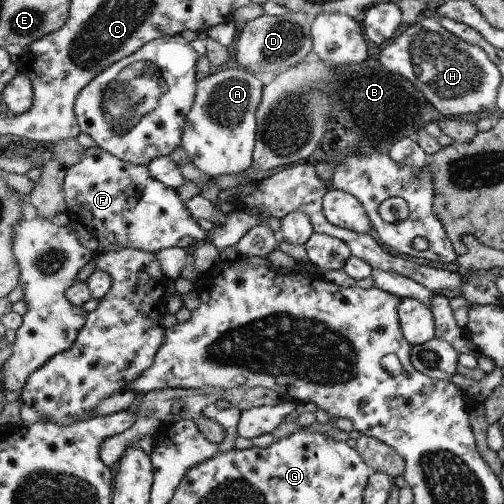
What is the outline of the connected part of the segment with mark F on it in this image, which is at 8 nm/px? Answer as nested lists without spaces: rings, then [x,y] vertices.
[[[98,146],[87,148],[82,160],[77,165],[68,167],[64,182],[64,195],[66,203],[64,212],[69,214],[68,226],[73,227],[82,244],[93,250],[96,255],[125,248],[153,253],[170,247],[191,250],[204,241],[208,241],[222,252],[229,246],[234,248],[246,232],[254,225],[266,220],[265,217],[252,213],[251,209],[237,206],[228,211],[223,227],[214,227],[210,231],[204,231],[180,198],[177,189],[167,187],[163,182],[156,180],[149,173],[147,166],[136,166],[120,160]]]

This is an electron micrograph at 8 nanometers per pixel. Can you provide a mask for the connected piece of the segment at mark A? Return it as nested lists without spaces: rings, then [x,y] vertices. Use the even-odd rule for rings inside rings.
[[[242,67],[220,69],[197,82],[195,99],[183,126],[181,146],[204,176],[236,174],[251,166],[257,137],[255,114],[262,93],[262,82]]]

